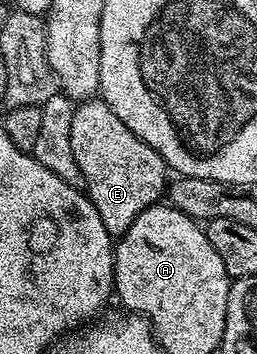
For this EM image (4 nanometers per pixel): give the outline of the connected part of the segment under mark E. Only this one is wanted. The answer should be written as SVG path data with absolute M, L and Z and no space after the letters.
M86 100L77 106L75 116L71 116L71 152L75 152L75 161L79 163L79 168L83 168L87 197L111 235L124 234L139 212L148 206L158 205L166 193L167 167L159 152L139 140L135 132L131 132L131 128L127 128L127 124L123 124L123 120L119 120L119 116L115 116L113 109L103 100Z

